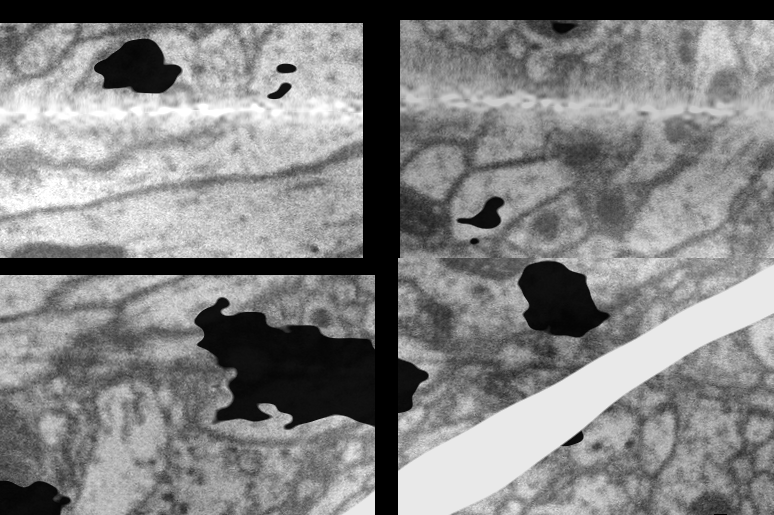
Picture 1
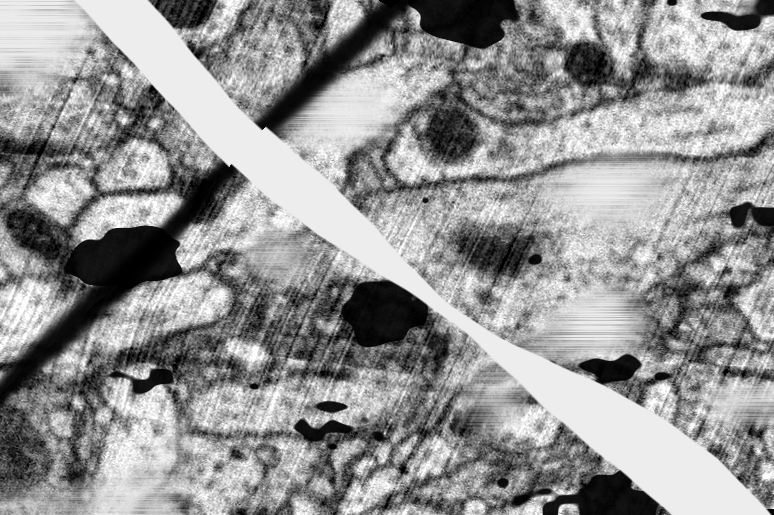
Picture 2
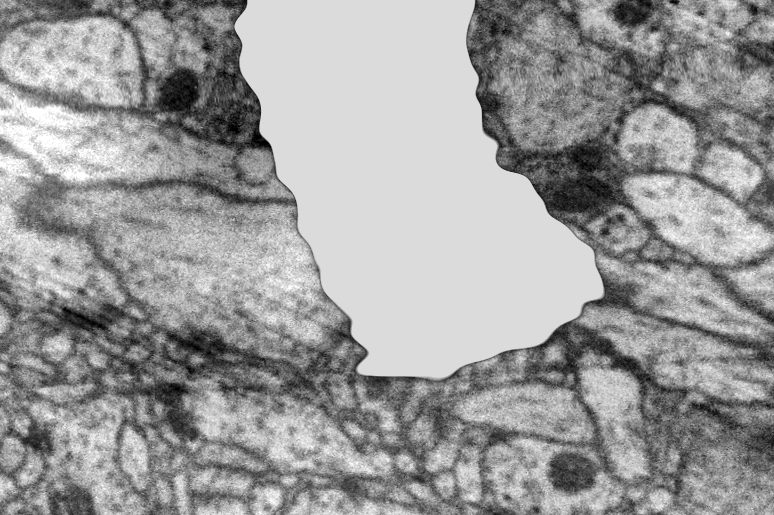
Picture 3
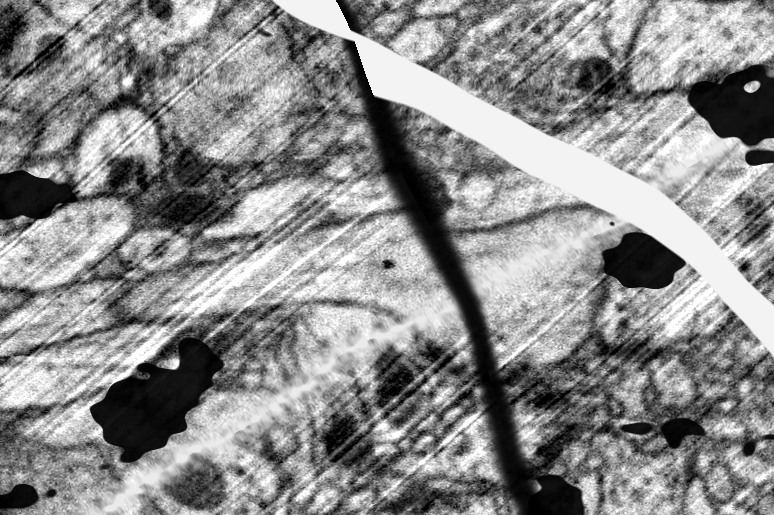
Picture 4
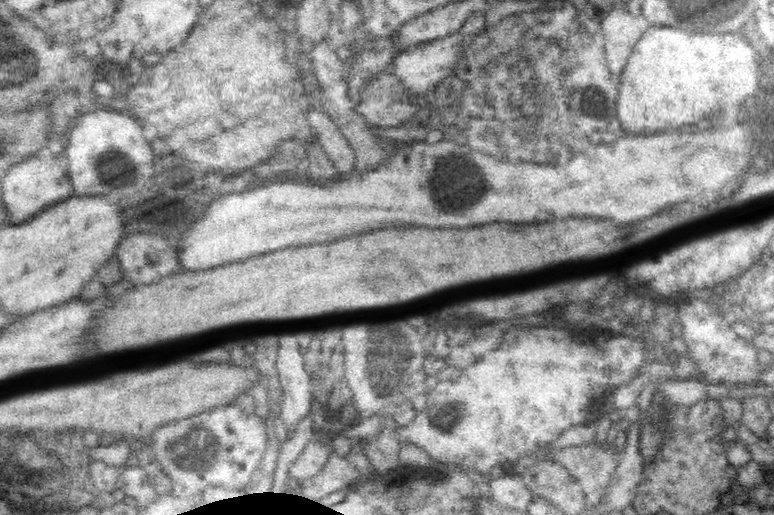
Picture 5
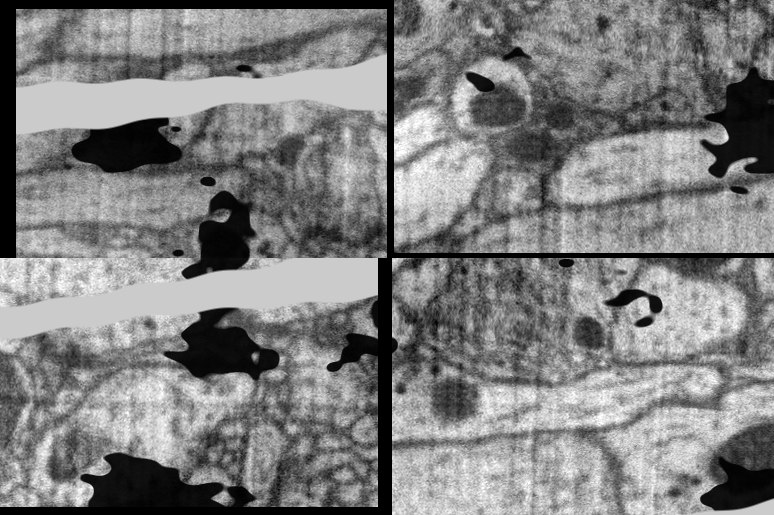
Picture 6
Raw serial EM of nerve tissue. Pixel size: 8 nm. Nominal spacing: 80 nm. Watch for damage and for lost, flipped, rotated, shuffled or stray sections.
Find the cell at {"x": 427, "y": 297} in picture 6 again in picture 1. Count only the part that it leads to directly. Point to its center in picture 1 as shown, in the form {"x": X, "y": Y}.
{"x": 45, "y": 46}

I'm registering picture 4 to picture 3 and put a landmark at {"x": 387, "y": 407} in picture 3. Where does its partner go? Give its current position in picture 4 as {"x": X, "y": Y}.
{"x": 392, "y": 418}

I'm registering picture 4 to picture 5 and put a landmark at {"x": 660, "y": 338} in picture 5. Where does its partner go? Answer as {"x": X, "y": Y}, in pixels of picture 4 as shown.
{"x": 622, "y": 393}

